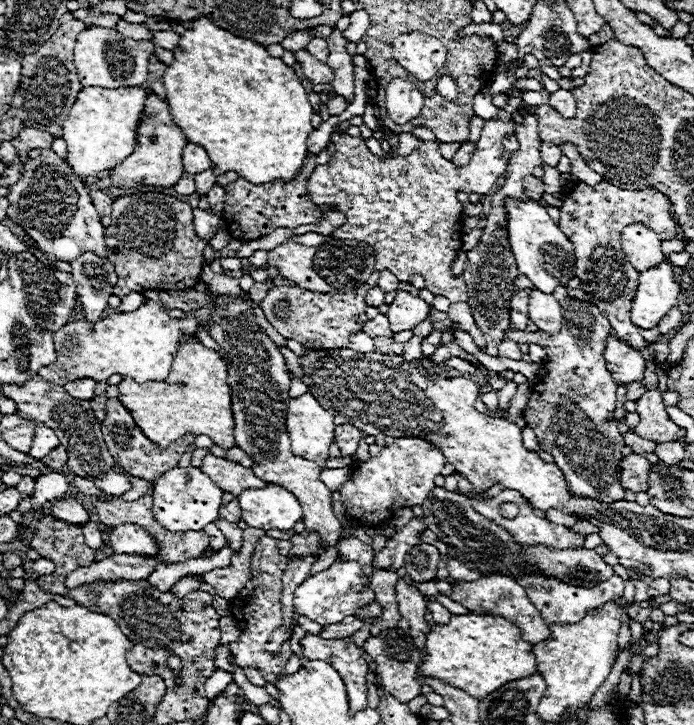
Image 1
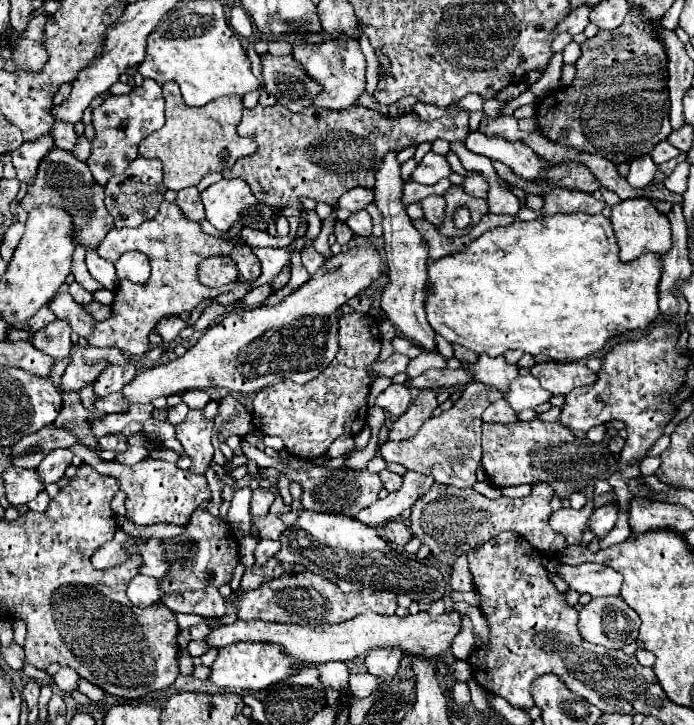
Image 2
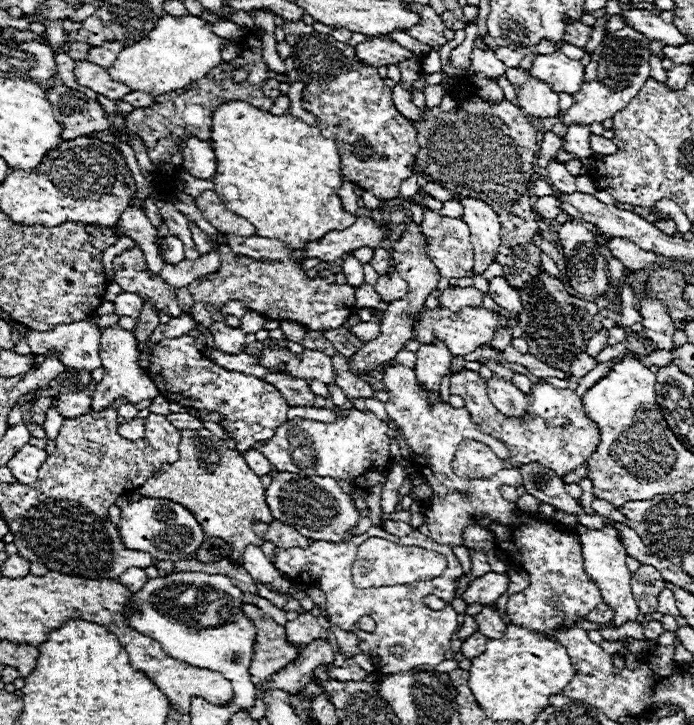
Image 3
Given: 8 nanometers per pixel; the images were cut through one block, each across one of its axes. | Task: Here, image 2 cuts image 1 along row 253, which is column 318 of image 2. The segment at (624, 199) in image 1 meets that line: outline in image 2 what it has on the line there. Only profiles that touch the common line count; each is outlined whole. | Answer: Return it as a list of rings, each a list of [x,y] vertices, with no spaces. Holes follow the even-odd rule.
[[[304,570],[300,574],[282,574],[256,590],[242,590],[234,592],[234,604],[238,606],[238,620],[252,620],[260,618],[266,622],[292,622],[292,624],[322,624],[322,622],[344,622],[350,620],[366,610],[376,614],[394,614],[396,594],[388,590],[360,590],[344,594],[336,584],[328,582],[326,578]]]

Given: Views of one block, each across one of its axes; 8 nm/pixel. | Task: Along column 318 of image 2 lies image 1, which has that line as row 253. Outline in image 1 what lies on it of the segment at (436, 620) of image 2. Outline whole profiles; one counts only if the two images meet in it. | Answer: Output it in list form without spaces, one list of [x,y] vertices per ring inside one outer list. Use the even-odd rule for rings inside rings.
[[[628,224],[622,230],[622,250],[626,254],[626,260],[638,272],[654,268],[664,260],[658,234],[644,224]]]

